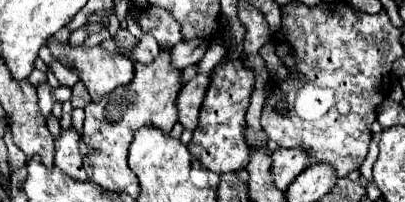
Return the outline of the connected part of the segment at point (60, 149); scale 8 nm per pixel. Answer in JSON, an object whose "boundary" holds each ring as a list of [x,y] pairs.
{"boundary":[[[74,129],[62,131],[62,135],[56,139],[56,167],[76,181],[86,181],[88,177],[82,169],[78,139],[80,135]]]}

